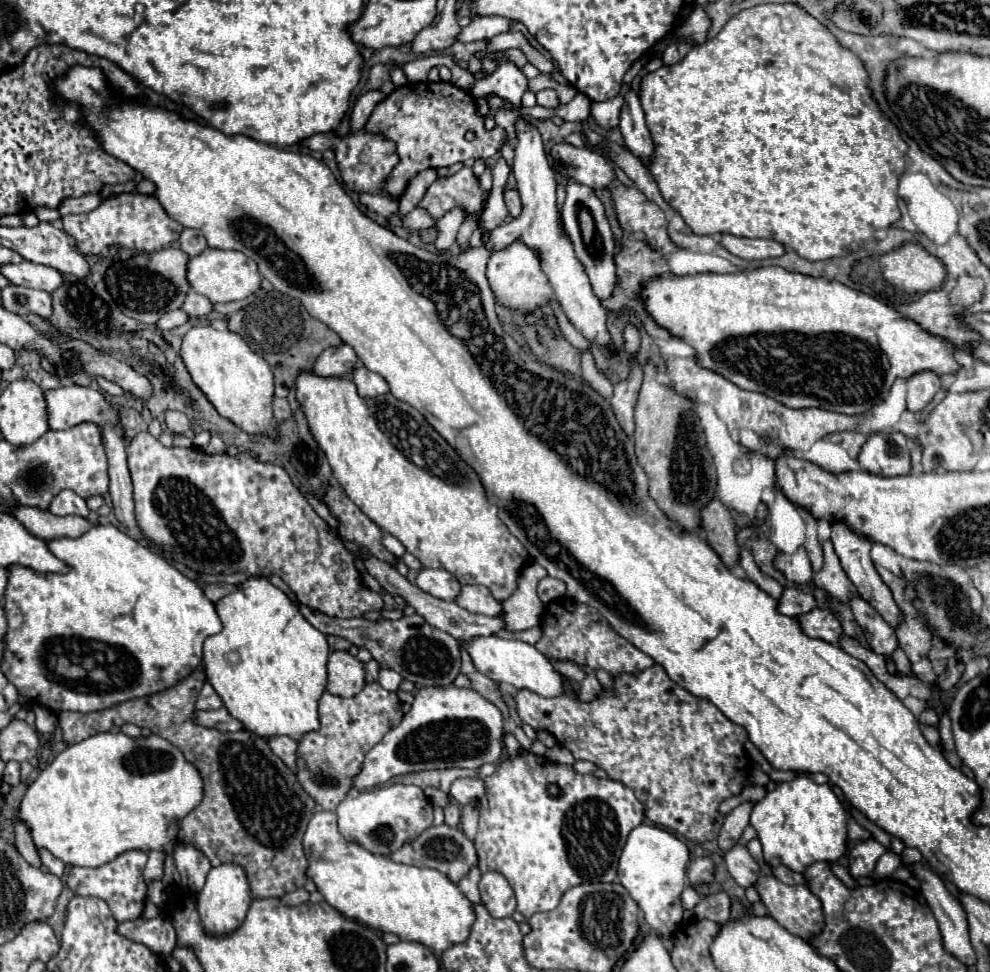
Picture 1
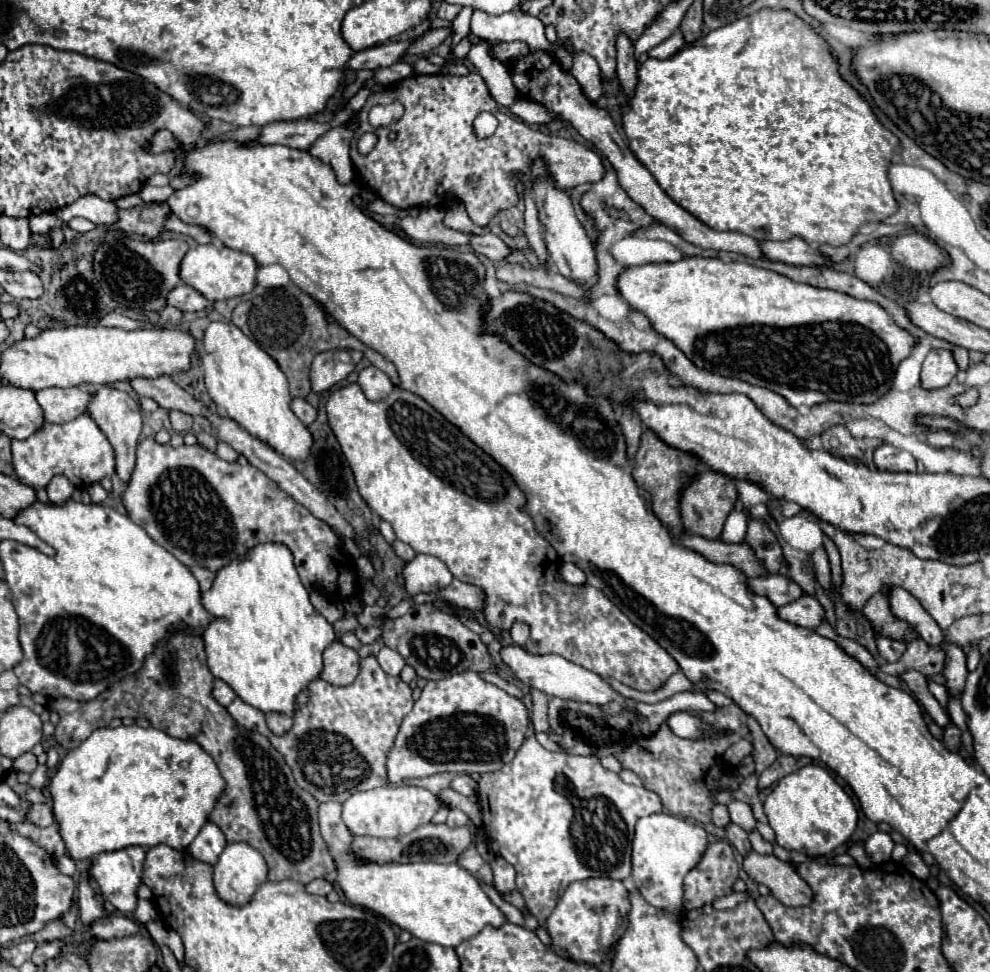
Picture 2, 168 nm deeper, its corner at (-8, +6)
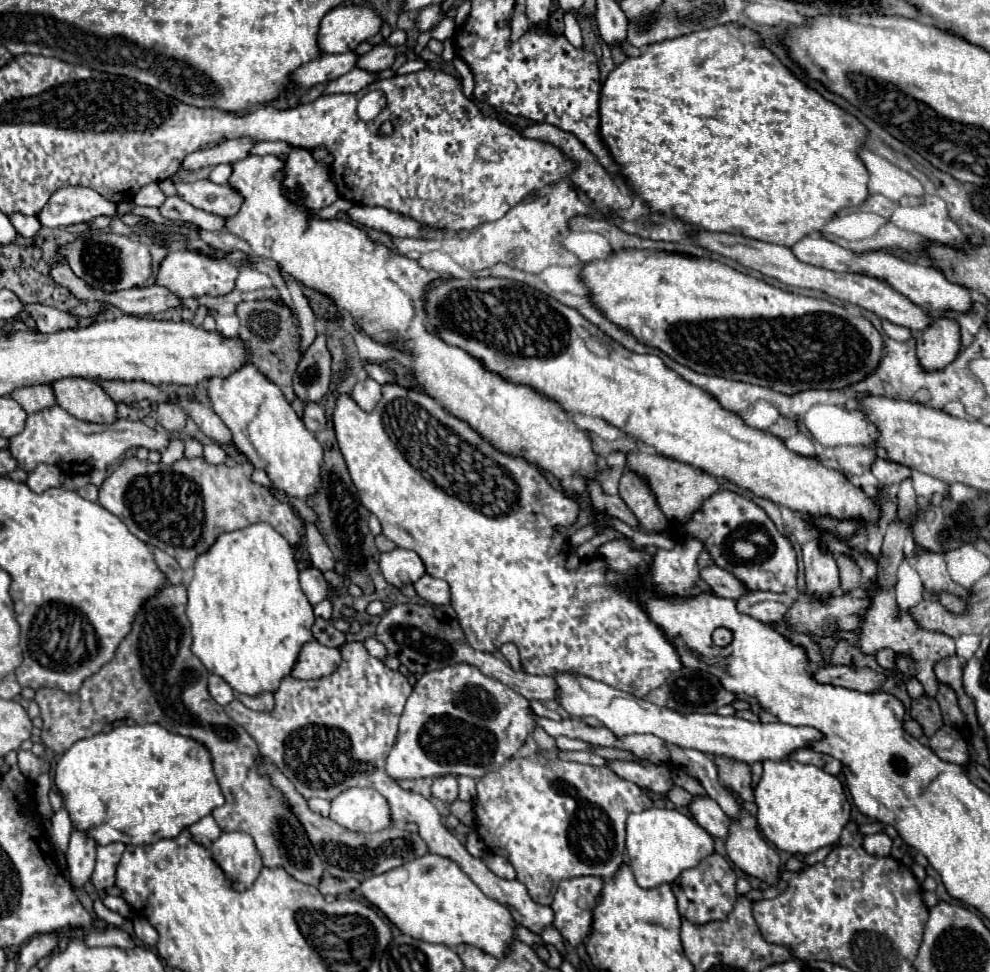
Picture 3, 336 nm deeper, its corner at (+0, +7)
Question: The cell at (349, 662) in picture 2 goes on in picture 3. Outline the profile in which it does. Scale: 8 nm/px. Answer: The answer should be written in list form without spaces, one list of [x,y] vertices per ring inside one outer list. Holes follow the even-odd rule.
[[[309,641],[303,645],[297,663],[291,671],[291,677],[297,679],[315,679],[333,673],[339,667],[341,653],[339,649],[325,647],[319,641]]]

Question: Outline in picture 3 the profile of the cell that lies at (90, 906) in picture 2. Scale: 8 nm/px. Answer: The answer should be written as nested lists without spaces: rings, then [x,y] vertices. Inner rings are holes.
[[[79,829],[71,831],[67,867],[69,867],[71,881],[75,887],[83,887],[83,883],[87,883],[93,873],[95,847],[97,847],[97,843],[91,837],[87,837],[83,831],[79,831]]]

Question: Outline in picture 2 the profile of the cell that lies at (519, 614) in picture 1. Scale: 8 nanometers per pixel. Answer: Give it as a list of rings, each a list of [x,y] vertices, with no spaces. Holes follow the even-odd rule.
[[[515,622],[515,624],[513,624],[513,628],[511,628],[511,638],[513,638],[513,642],[515,642],[515,644],[523,646],[523,644],[525,644],[525,640],[529,638],[529,632],[531,632],[529,624],[525,624],[525,622]]]

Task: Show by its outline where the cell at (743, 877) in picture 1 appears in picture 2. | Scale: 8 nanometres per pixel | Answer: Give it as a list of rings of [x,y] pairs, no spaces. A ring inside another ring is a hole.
[[[729,824],[727,828],[725,828],[725,832],[727,832],[727,838],[729,838],[729,842],[733,842],[733,846],[735,846],[735,850],[741,854],[741,856],[747,856],[749,852],[751,852],[751,842],[749,842],[749,834],[741,828],[741,826],[737,826],[737,824]]]

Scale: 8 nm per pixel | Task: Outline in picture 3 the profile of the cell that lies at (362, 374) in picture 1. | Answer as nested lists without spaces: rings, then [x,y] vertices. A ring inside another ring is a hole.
[[[363,379],[363,381],[357,381],[355,389],[353,389],[353,401],[363,409],[363,411],[373,411],[375,405],[379,403],[381,399],[381,385],[373,379]]]

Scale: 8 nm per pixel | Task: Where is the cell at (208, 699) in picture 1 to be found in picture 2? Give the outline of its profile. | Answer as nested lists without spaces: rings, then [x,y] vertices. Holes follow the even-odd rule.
[[[215,680],[213,698],[215,698],[221,706],[229,706],[229,704],[235,700],[235,692],[233,692],[223,680]]]

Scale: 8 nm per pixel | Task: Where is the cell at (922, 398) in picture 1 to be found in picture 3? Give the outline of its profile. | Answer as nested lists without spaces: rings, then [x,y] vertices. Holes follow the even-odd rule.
[[[947,317],[933,321],[919,337],[917,337],[917,357],[927,371],[943,369],[949,365],[961,349],[961,333],[959,323]]]

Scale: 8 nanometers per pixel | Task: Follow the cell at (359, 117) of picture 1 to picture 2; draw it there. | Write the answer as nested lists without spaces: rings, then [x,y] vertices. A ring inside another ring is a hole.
[[[355,122],[331,128],[309,148],[309,154],[329,164],[335,170],[339,182],[343,184],[349,184],[353,180],[353,162],[349,156],[349,144],[357,128],[359,124]]]

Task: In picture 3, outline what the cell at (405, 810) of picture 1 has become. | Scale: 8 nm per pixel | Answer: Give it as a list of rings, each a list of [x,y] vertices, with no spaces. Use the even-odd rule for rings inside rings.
[[[347,789],[331,801],[329,819],[349,831],[373,833],[391,825],[391,813],[385,797],[375,789]]]

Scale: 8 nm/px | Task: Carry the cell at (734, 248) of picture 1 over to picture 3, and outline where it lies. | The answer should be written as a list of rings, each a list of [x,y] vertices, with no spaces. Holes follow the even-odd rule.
[[[805,237],[791,251],[795,253],[795,257],[799,261],[815,265],[815,267],[823,267],[823,269],[831,269],[831,271],[839,271],[839,273],[861,273],[861,275],[883,279],[897,293],[905,295],[915,305],[919,305],[919,307],[923,307],[927,311],[953,309],[953,311],[965,313],[965,311],[971,309],[971,293],[969,293],[969,289],[963,289],[961,285],[955,285],[955,283],[947,281],[947,277],[943,277],[943,273],[933,269],[933,267],[921,267],[917,263],[909,263],[909,261],[893,257],[891,253],[885,253],[885,251],[855,253],[855,251],[839,247],[837,243],[833,243],[833,241],[825,239],[825,237],[817,237],[817,239]]]

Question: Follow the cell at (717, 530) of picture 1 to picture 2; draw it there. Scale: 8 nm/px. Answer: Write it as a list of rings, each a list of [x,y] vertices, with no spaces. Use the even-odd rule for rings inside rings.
[[[705,472],[691,486],[687,486],[687,494],[683,494],[683,524],[691,534],[703,536],[707,540],[719,540],[725,520],[737,502],[737,490],[725,474]]]

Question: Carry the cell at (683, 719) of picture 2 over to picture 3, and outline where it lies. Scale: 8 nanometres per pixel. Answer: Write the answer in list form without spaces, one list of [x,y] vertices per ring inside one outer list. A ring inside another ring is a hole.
[[[559,673],[555,675],[555,681],[563,685],[563,697],[559,697],[559,703],[569,715],[595,717],[617,737],[633,735],[633,733],[651,733],[683,749],[697,749],[701,753],[725,755],[749,765],[765,759],[781,761],[789,757],[793,751],[805,749],[813,741],[823,739],[823,733],[815,727],[793,727],[785,723],[751,723],[739,717],[721,717],[721,715],[675,713],[673,709],[663,709],[655,703],[649,703],[625,691],[613,689],[605,683],[591,681],[587,677],[571,677],[567,673]]]

